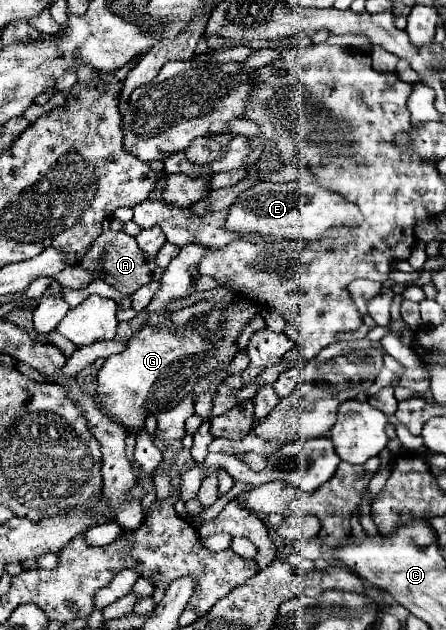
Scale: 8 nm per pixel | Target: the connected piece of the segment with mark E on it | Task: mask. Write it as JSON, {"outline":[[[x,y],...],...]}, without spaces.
{"outline":[[[263,181],[249,191],[243,191],[229,207],[225,227],[237,233],[259,233],[283,239],[319,241],[331,229],[353,227],[361,219],[361,211],[355,203],[349,203],[341,195],[327,191],[315,183],[269,183]]]}

